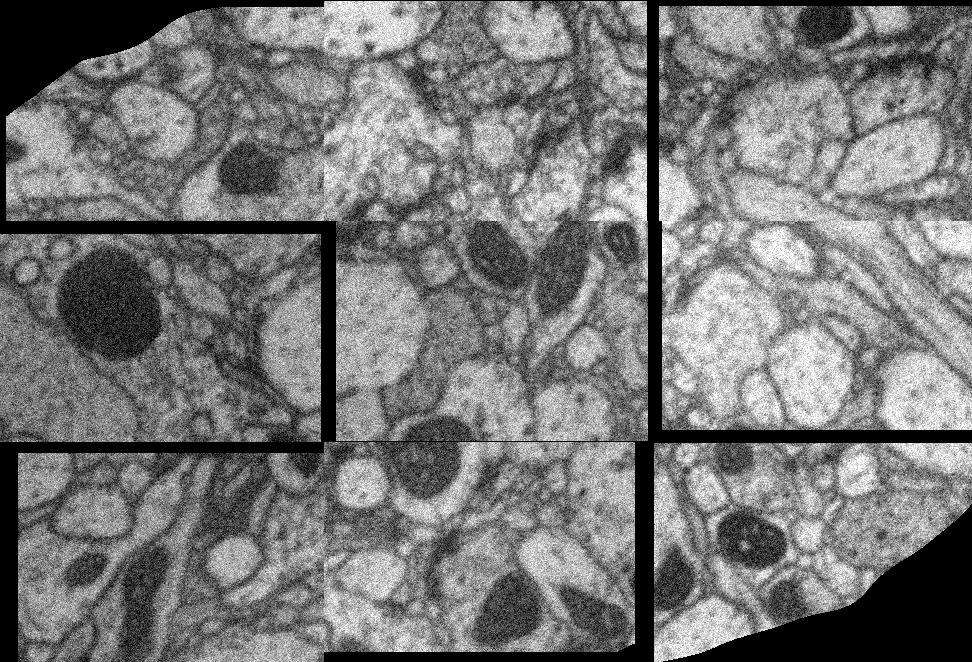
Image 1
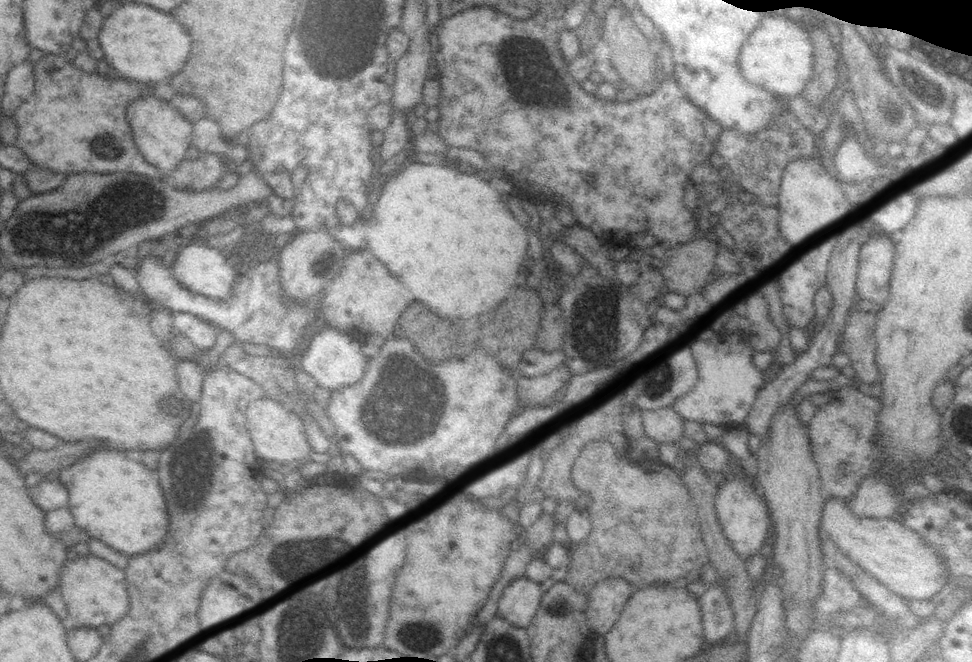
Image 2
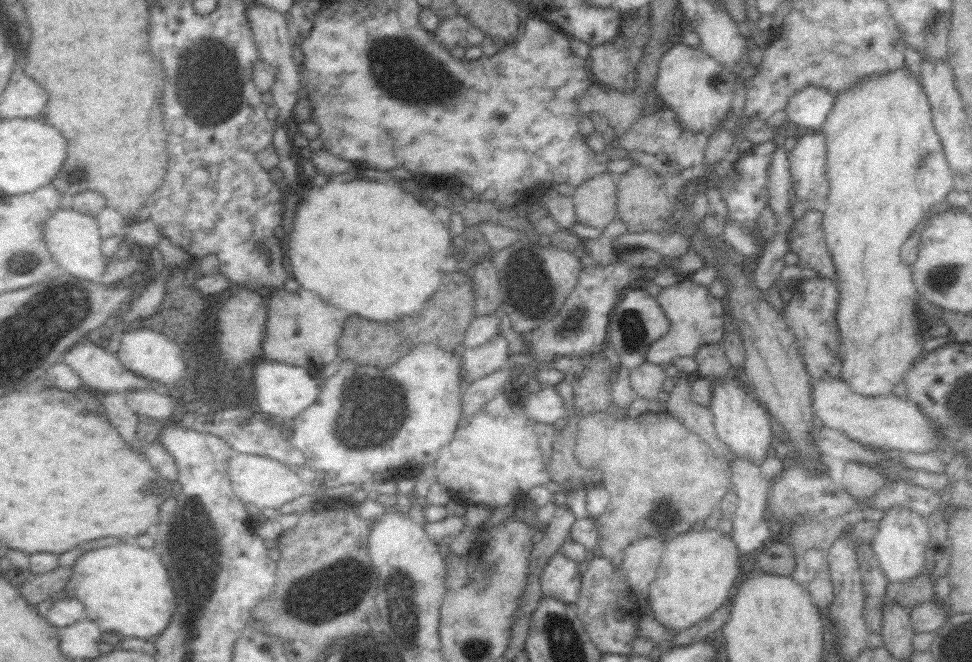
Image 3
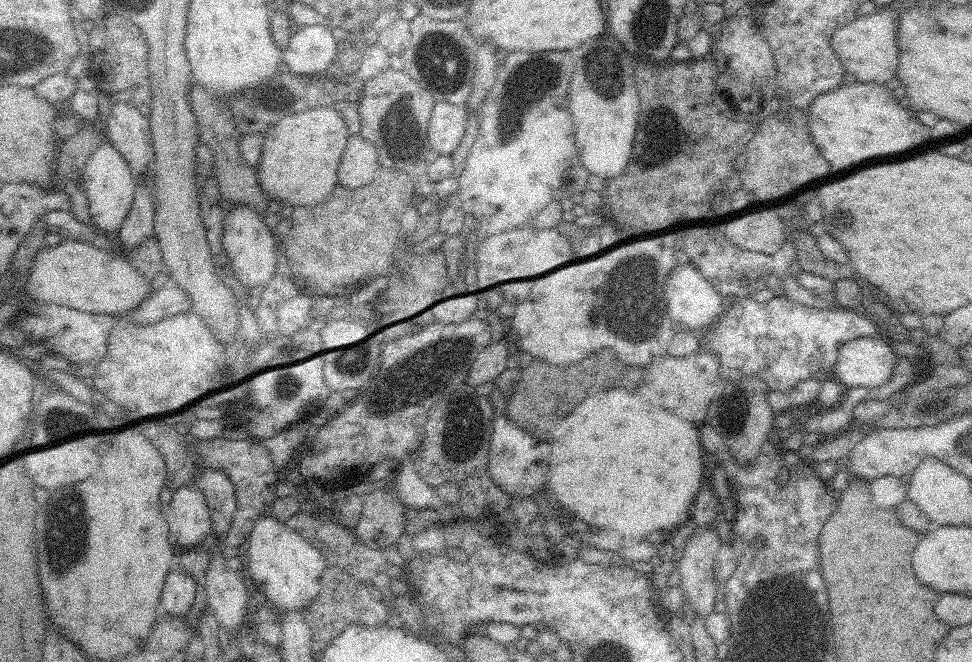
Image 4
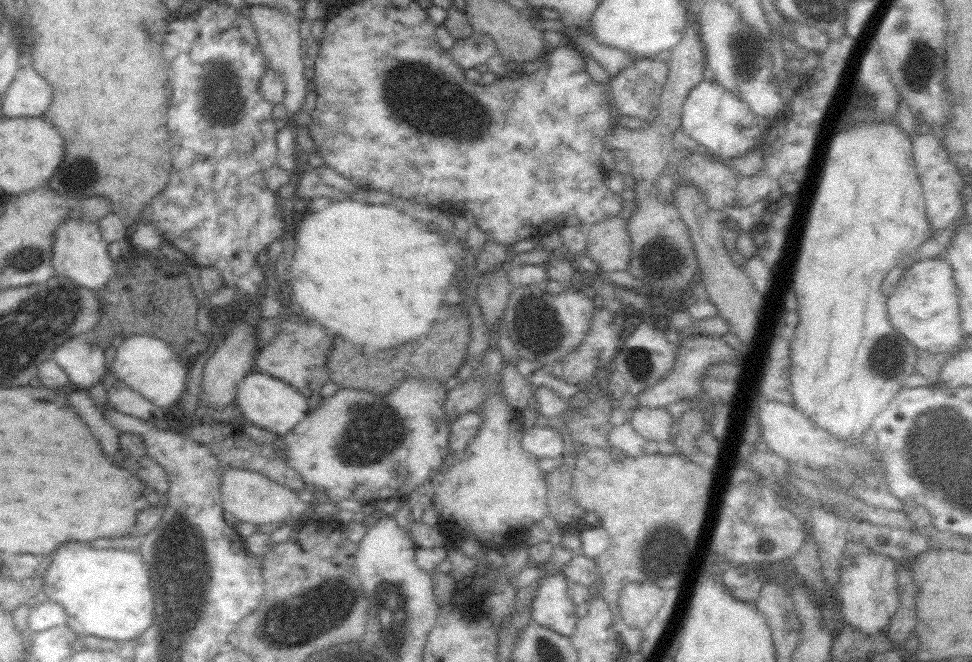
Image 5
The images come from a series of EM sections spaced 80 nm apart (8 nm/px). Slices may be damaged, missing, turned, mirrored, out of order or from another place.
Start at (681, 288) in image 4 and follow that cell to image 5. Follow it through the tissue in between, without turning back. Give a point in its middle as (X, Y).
(268, 403)

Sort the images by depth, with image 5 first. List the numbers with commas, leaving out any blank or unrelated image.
5, 3, 2, 1, 4

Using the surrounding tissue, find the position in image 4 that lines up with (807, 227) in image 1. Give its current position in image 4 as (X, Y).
(220, 263)

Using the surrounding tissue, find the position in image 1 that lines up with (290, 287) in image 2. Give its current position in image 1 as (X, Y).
(304, 498)

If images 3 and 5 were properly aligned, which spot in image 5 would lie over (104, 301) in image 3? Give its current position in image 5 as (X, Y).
(101, 305)

